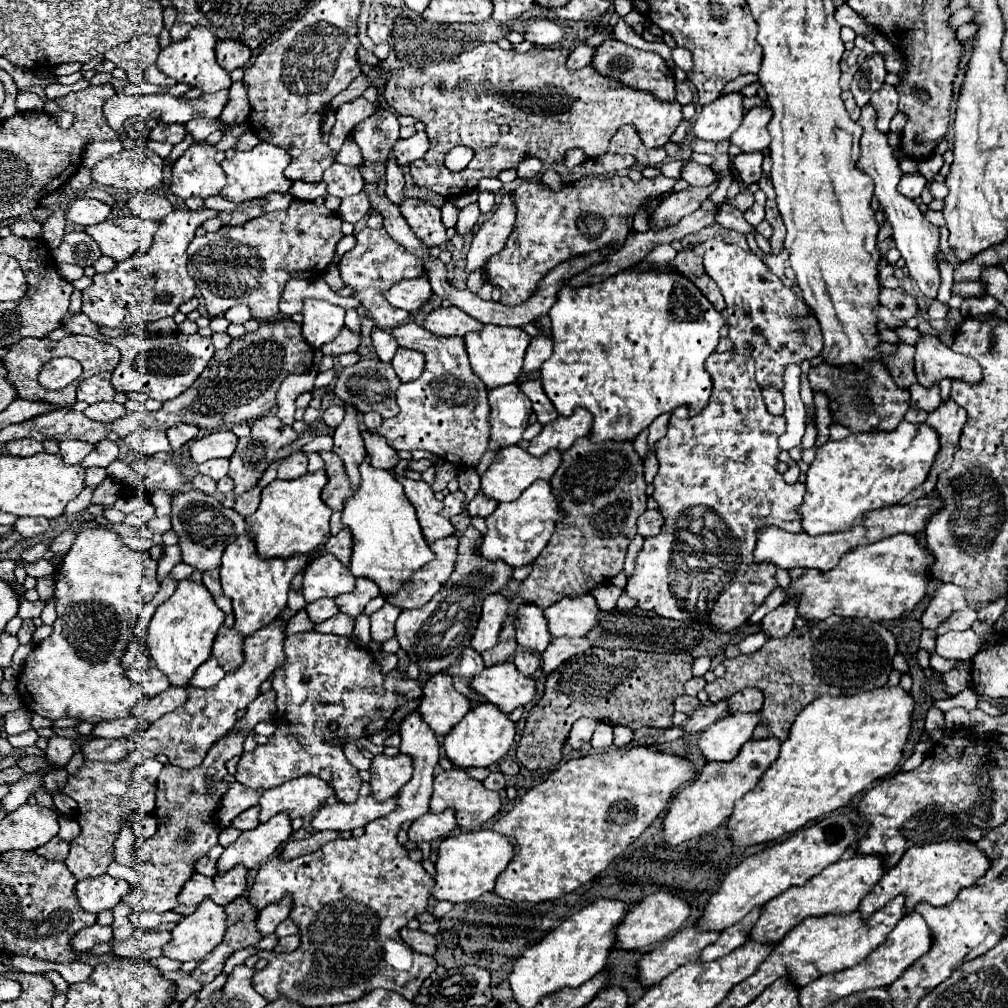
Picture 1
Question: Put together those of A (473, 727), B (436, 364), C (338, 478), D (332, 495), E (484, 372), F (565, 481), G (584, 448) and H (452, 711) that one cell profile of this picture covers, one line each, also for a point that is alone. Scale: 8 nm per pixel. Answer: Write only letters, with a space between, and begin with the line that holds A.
A
B
C D
E
F G
H

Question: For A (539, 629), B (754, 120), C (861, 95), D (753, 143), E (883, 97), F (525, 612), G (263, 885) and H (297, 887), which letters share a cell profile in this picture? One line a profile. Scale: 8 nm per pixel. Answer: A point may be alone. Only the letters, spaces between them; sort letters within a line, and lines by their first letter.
A F
B D
C
E
G H

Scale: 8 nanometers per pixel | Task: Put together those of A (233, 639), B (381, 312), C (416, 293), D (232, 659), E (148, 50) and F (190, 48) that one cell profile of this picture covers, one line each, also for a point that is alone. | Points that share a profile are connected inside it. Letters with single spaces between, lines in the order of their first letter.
A D
B
C
E
F

